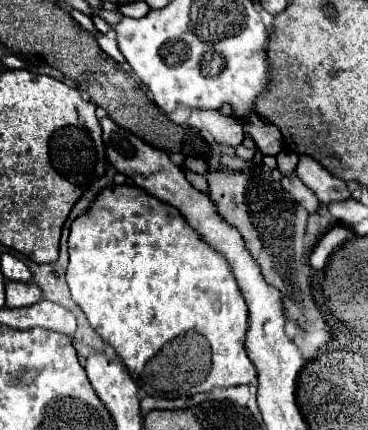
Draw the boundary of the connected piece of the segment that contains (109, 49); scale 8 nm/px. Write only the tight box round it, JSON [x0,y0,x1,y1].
[95,34,131,72]

